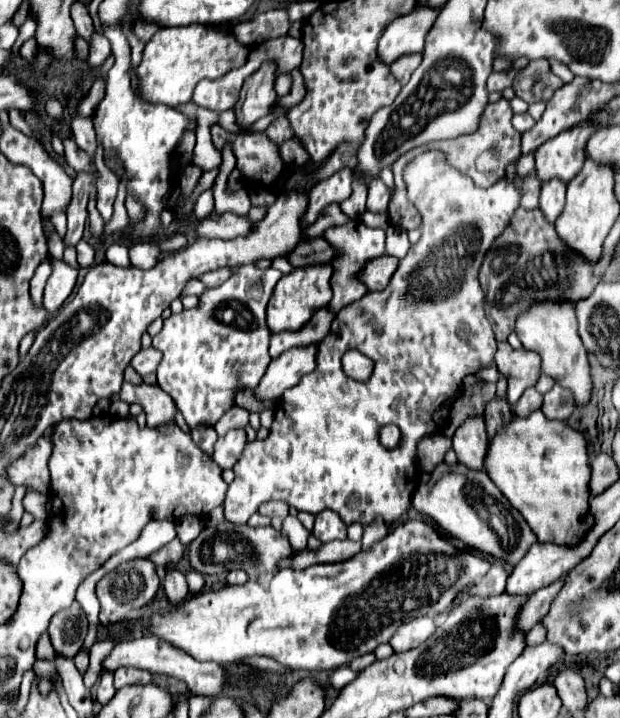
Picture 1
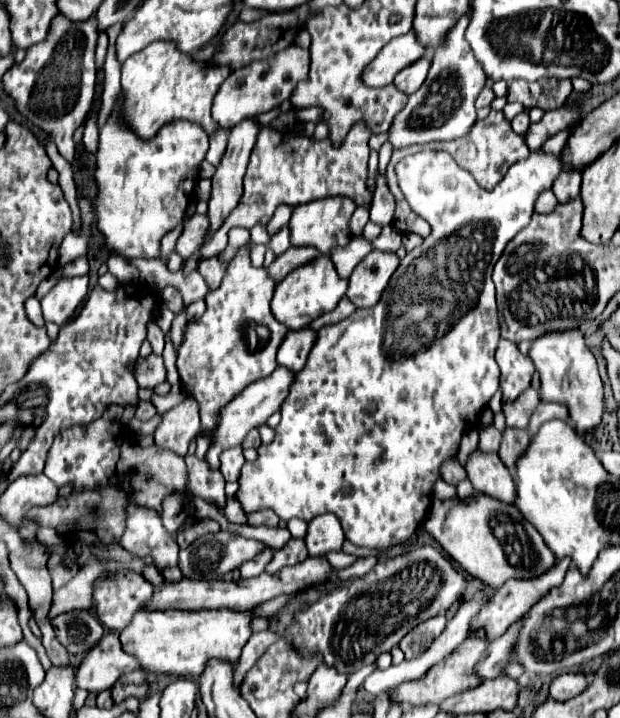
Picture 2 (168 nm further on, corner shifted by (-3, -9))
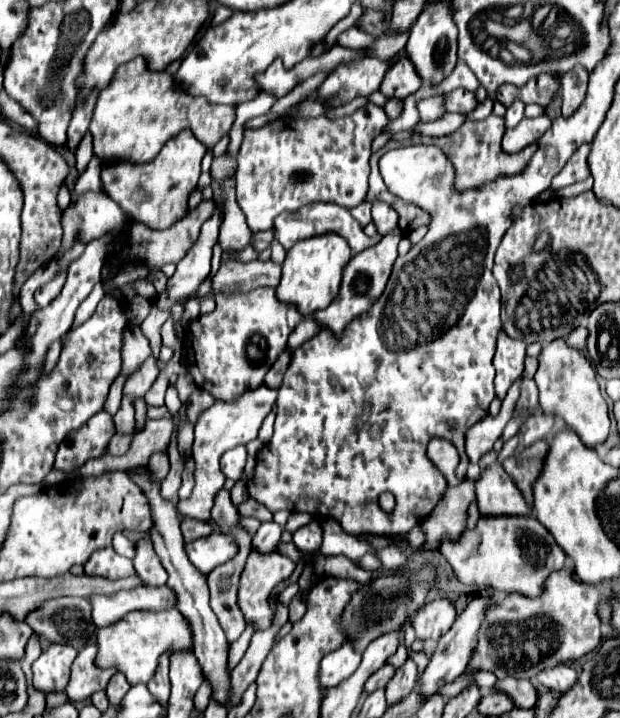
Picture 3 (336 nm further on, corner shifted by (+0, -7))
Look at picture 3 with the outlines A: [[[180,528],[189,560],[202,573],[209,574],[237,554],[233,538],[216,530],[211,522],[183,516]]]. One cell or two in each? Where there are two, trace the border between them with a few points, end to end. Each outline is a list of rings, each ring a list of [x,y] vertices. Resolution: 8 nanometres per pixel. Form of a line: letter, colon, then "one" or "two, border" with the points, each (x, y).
A: two, border (215, 529), (206, 535), (201, 535), (186, 542)

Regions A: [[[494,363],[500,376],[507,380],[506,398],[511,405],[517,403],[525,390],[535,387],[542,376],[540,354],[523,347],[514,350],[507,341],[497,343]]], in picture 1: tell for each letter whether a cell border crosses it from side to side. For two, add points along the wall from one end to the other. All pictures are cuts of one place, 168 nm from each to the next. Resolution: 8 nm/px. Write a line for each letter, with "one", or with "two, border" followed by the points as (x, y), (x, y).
A: one

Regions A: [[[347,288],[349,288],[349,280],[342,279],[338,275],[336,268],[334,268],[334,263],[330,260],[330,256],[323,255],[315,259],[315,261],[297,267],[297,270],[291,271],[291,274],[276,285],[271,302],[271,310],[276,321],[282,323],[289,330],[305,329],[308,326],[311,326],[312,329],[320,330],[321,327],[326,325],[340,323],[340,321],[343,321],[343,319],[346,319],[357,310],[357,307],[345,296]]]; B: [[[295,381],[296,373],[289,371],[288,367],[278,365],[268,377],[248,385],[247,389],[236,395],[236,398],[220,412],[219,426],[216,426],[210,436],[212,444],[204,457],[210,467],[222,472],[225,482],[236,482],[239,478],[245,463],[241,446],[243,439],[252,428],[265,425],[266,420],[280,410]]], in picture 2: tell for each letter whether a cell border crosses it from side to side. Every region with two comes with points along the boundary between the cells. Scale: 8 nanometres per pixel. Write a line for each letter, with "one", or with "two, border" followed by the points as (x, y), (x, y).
A: two, border (344, 295), (333, 309), (321, 313), (311, 325)
B: two, border (240, 445), (237, 444), (226, 448), (219, 455), (219, 468)

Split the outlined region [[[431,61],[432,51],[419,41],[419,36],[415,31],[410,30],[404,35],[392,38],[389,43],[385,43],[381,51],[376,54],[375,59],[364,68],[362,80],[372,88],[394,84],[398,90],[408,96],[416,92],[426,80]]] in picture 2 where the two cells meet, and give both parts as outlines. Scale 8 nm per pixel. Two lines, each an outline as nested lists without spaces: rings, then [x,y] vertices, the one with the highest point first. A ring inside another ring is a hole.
[[[413,30],[394,37],[364,68],[362,80],[372,88],[393,84],[397,73],[420,59],[426,50],[427,47],[419,41],[419,36]]]
[[[427,49],[420,59],[397,73],[393,84],[407,96],[416,92],[426,80],[431,61],[432,51]]]

